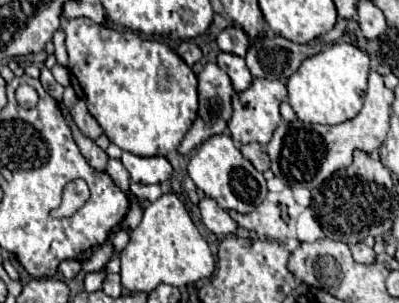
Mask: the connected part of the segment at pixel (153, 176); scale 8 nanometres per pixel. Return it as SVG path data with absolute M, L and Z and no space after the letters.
M123 152L123 166L129 170L131 180L139 184L161 184L165 182L173 168L165 156L135 156L131 152Z

